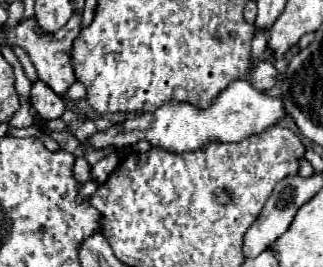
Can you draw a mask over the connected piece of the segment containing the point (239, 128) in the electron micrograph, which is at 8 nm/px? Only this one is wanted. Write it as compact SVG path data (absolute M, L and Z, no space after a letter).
M234 80L212 100L208 108L196 108L194 104L188 102L168 102L162 104L154 112L142 112L136 114L134 118L128 118L124 122L118 122L110 126L104 132L96 132L88 138L90 148L94 150L104 150L108 146L112 148L130 148L140 140L150 142L152 148L162 148L168 152L196 152L200 148L206 148L212 142L240 142L252 134L258 134L270 126L274 126L282 116L284 116L284 106L278 98L272 98L264 92L258 92L252 88L248 80Z

